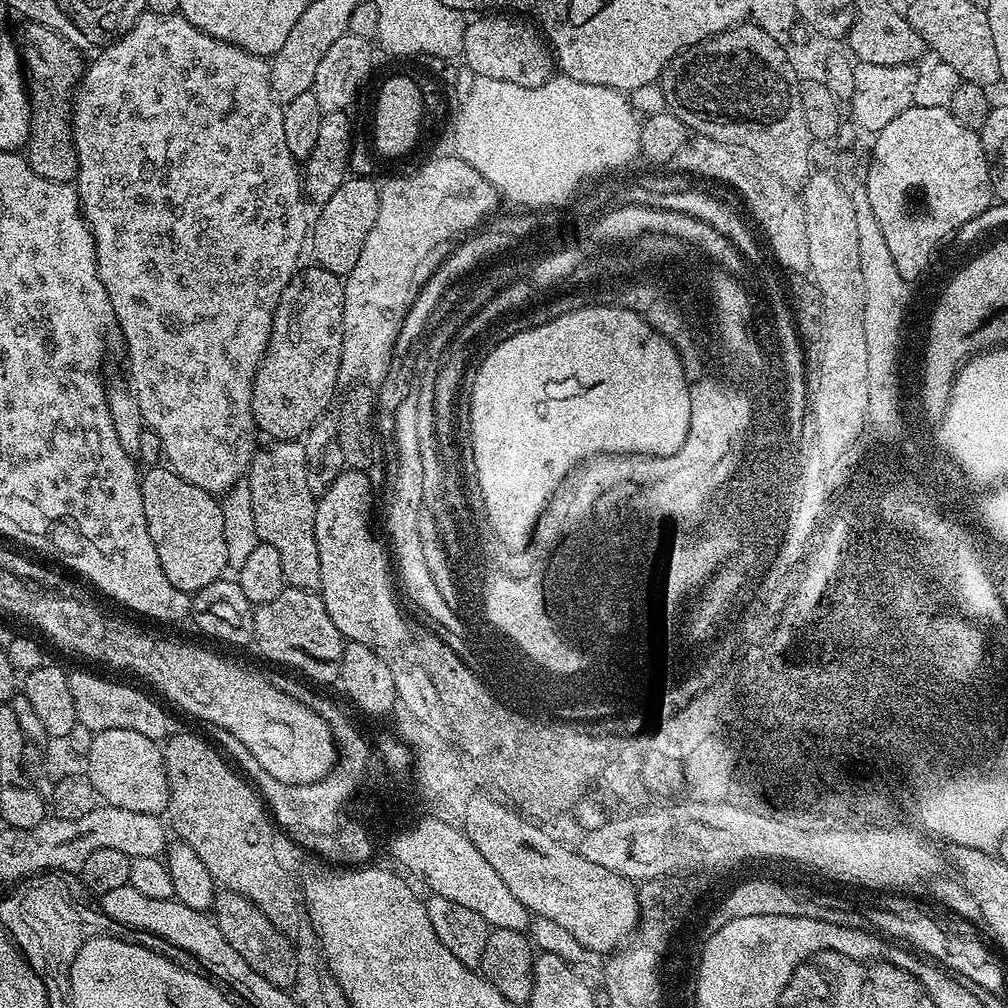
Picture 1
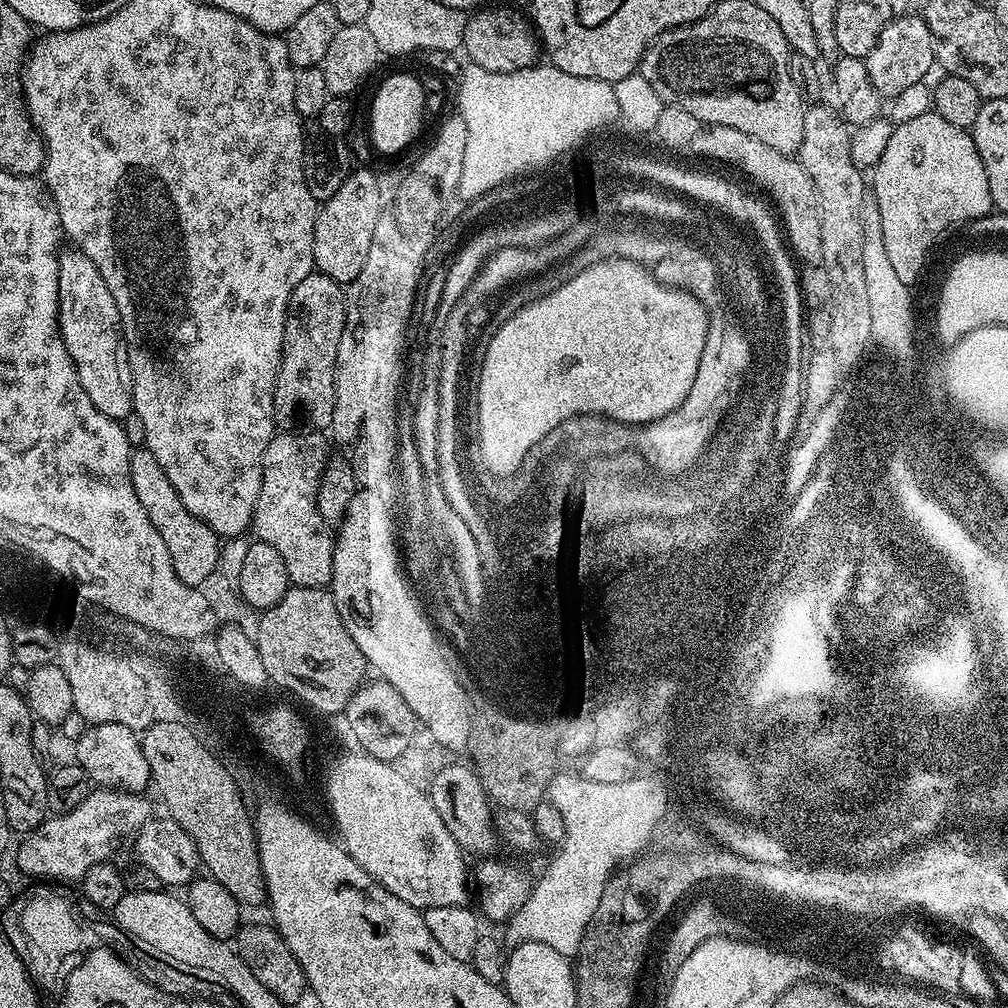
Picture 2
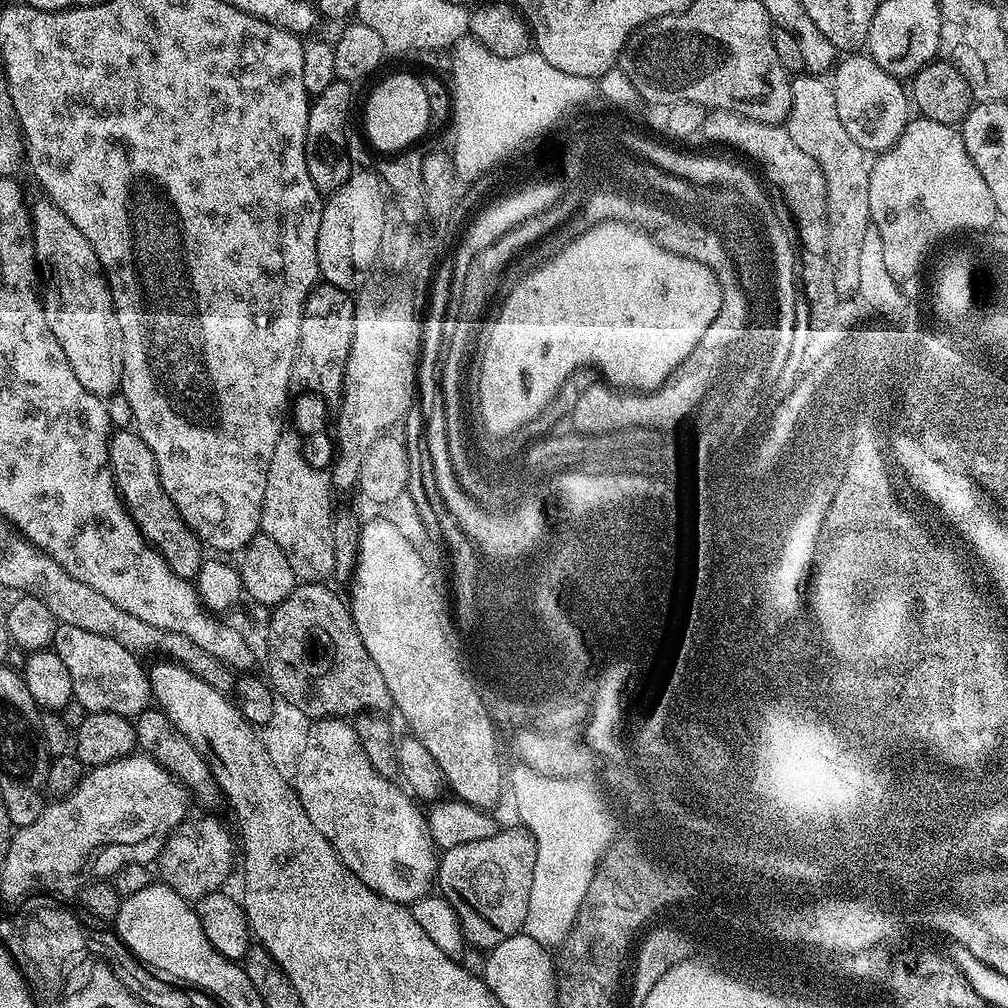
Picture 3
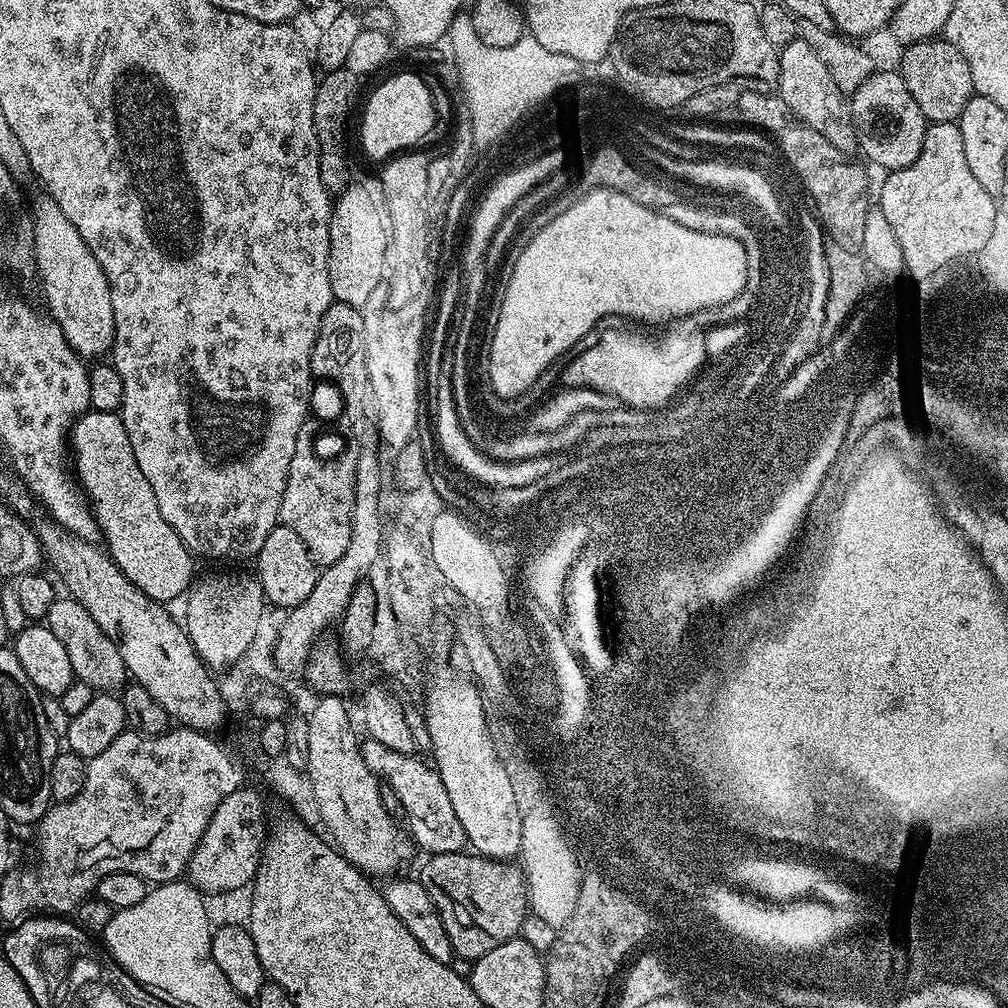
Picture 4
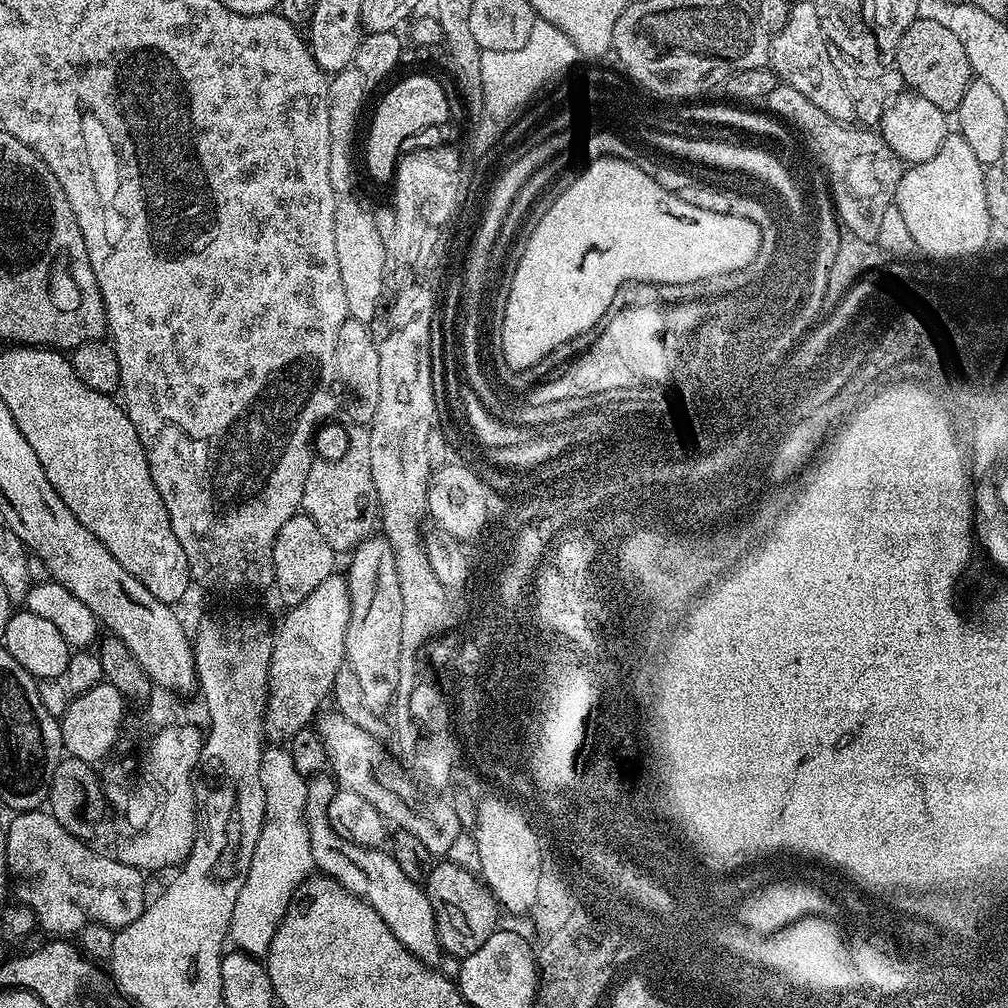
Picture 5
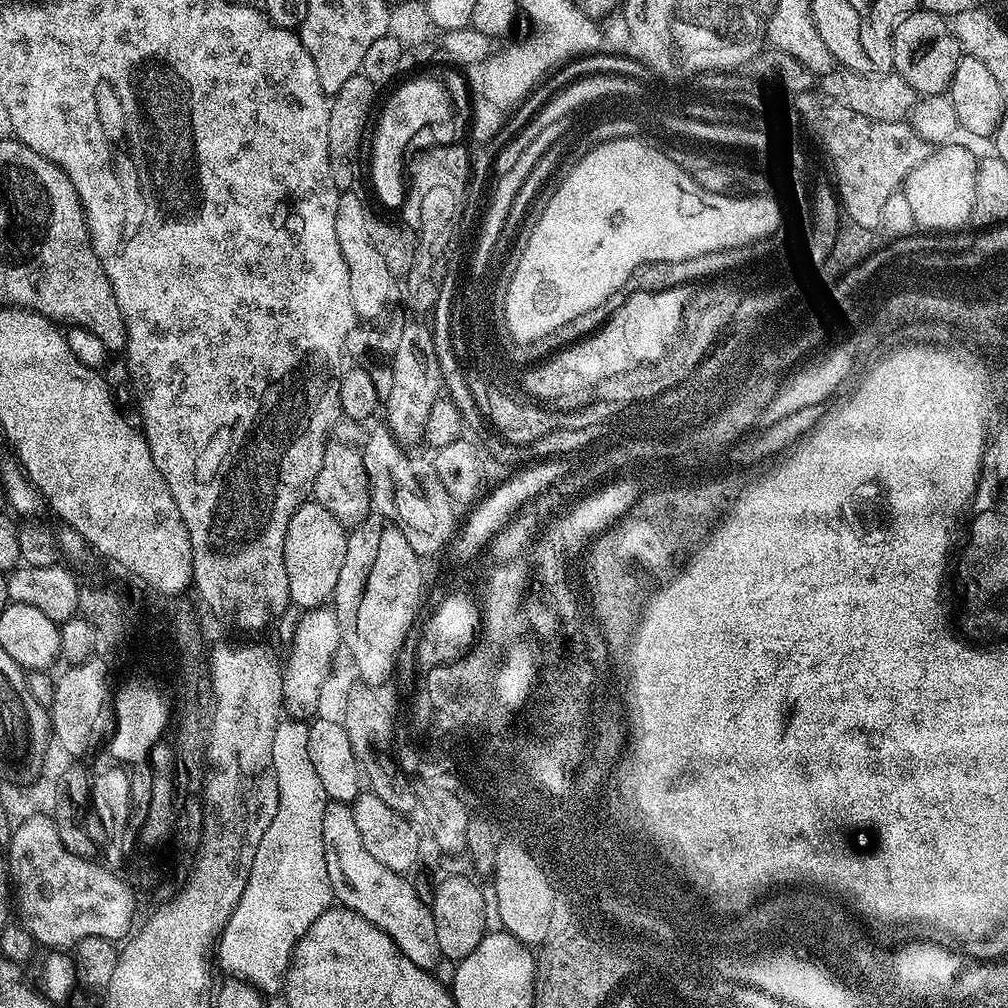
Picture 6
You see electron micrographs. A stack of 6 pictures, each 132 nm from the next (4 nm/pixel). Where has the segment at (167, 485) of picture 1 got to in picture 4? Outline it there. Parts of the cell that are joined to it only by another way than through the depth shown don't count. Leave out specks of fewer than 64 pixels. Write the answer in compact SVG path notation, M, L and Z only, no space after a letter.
M89 410L79 416L70 433L70 460L74 465L75 479L82 485L82 491L92 505L92 513L102 540L104 536L106 551L122 570L122 574L126 574L126 578L130 578L130 582L134 582L134 586L138 586L138 590L142 590L142 594L146 594L151 600L179 601L192 587L194 557L182 538L178 538L170 522L162 518L162 510L158 510L158 498L154 498L150 482L146 482L142 469L138 467L138 458L134 458L134 446L130 446L130 434L126 434L126 426L119 415L115 412Z

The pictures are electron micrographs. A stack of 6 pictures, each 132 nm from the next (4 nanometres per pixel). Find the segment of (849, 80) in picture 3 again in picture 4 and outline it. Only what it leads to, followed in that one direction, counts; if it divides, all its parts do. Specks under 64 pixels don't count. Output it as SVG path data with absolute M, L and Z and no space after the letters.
M895 69L875 71L851 95L849 112L856 128L857 145L865 156L883 171L904 169L918 158L928 121L906 88L905 80Z

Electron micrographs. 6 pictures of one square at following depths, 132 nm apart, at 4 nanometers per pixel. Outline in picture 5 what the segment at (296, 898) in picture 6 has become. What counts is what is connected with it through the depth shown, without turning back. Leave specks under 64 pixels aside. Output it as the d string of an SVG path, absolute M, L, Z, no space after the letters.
M284 746L265 747L260 759L260 777L262 788L266 790L266 810L264 825L258 838L258 846L254 846L254 858L250 858L250 870L242 882L242 890L238 890L238 902L234 902L230 940L239 951L249 952L257 958L267 957L268 947L274 938L276 928L284 913L288 911L299 887L313 875L312 851L310 850L310 834L304 820L306 810L306 794L308 781L294 766L292 753Z

